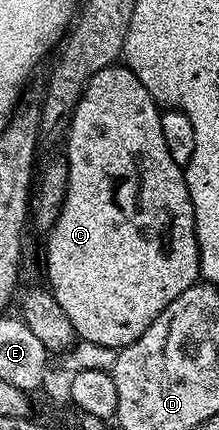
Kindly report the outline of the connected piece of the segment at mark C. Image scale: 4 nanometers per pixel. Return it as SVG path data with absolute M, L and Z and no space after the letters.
M127 65L107 66L102 68L102 72L98 72L92 77L78 100L72 123L66 131L68 191L58 220L46 234L46 238L48 238L48 278L52 281L50 289L54 297L57 298L58 304L62 306L63 311L70 318L77 339L81 342L105 345L106 348L117 352L134 344L134 340L138 340L138 336L142 336L150 328L155 318L182 292L196 284L201 277L200 246L196 242L194 208L190 200L188 185L184 179L183 169L178 164L174 164L174 160L170 156L170 148L166 148L166 139L162 136L161 113L161 107L150 96L150 92L146 92L142 80L138 80L138 76L134 76L134 72L129 70Z

